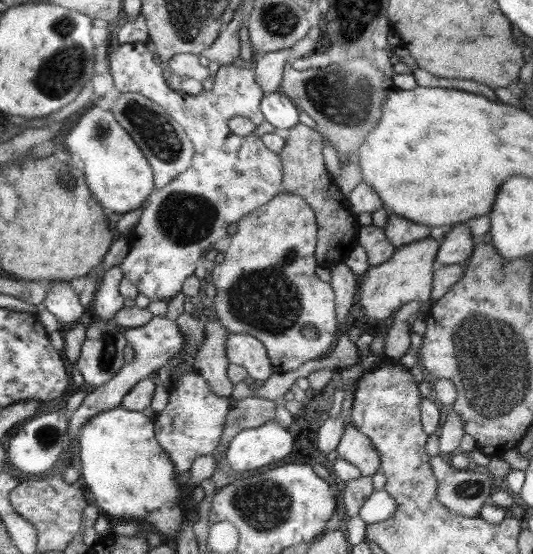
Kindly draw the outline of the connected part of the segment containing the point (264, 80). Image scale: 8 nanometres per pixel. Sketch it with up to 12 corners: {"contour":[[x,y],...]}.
{"contour":[[291,48],[268,52],[254,61],[264,93],[280,90]]}

